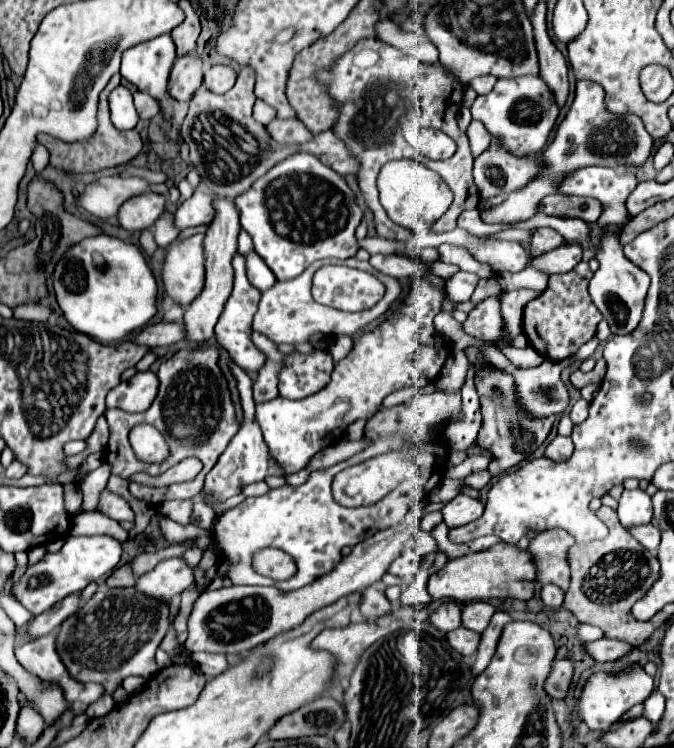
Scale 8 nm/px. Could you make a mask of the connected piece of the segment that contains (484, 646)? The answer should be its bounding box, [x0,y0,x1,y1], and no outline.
[471,612,511,676]

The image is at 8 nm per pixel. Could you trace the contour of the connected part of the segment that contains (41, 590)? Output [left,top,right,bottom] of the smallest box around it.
[11,536,121,616]

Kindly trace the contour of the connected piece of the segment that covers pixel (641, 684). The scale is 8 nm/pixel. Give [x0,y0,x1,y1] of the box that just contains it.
[579,666,653,732]

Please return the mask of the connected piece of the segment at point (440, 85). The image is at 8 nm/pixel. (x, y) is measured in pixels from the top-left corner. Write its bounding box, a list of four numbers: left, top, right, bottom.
[315,38,479,242]

